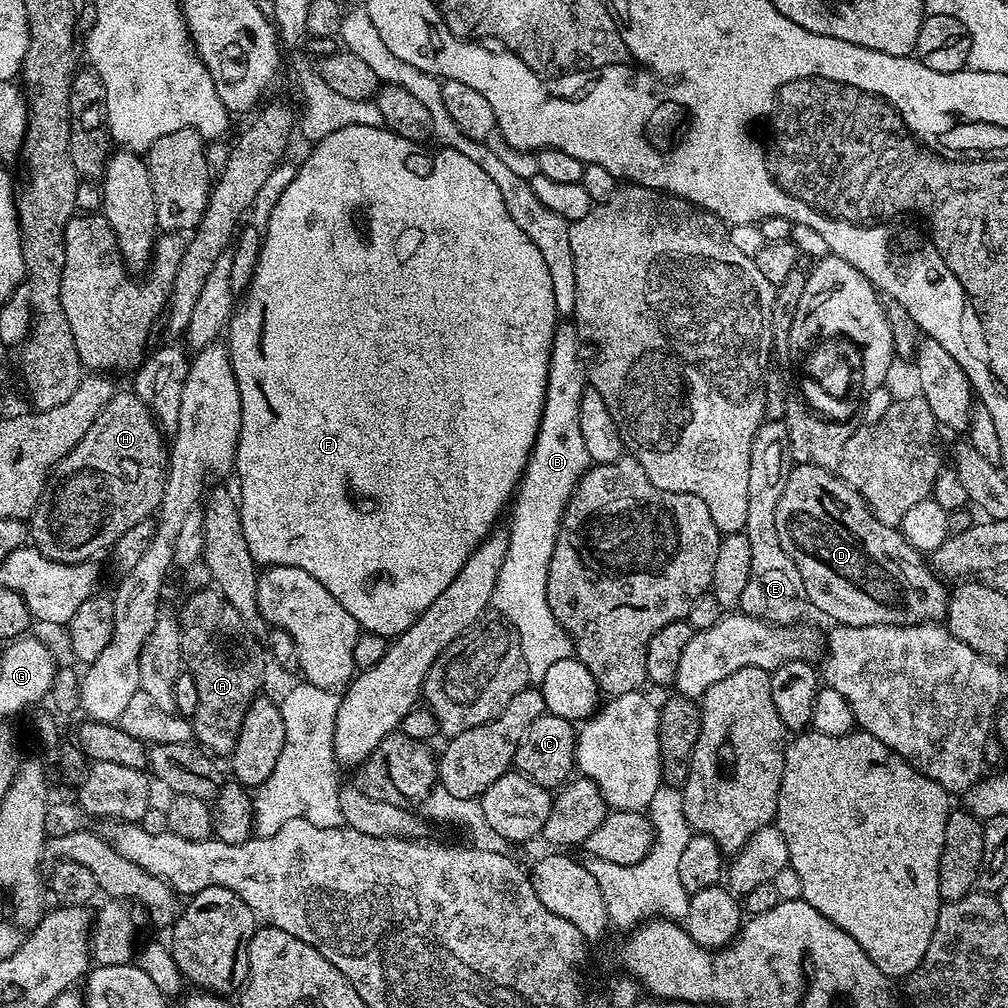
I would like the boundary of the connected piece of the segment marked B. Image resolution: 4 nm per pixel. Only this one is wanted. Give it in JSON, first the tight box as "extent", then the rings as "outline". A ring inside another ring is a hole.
{"extent":[492,323,592,686],"outline":[[[557,323],[552,334],[542,418],[532,453],[528,456],[528,465],[524,467],[524,475],[514,493],[512,525],[506,528],[506,558],[502,570],[498,570],[498,582],[492,595],[495,611],[509,620],[518,634],[528,682],[532,686],[540,686],[546,670],[554,662],[571,657],[574,652],[568,633],[550,610],[546,582],[550,558],[560,533],[560,520],[577,482],[592,464],[590,454],[586,454],[586,445],[582,443],[582,429],[578,427],[578,406],[582,406],[586,387],[586,368],[580,365],[580,348],[582,341],[576,335],[575,323]]]}

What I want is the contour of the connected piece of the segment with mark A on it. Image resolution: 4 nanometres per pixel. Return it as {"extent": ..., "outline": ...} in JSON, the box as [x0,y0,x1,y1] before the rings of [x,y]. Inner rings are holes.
{"extent":[178,587,266,757],"outline":[[[207,587],[194,593],[178,611],[182,658],[198,686],[198,710],[190,718],[195,743],[217,757],[227,757],[250,702],[261,691],[266,652],[258,637],[246,630],[238,610],[215,587]]]}

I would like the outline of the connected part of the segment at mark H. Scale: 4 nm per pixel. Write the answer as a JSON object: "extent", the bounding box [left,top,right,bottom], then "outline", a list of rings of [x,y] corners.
{"extent":[30,391,168,564],"outline":[[[117,391],[106,402],[102,414],[94,418],[94,426],[82,434],[82,442],[56,463],[40,505],[30,517],[30,540],[48,560],[63,564],[82,564],[91,561],[99,552],[107,553],[113,544],[137,522],[149,519],[159,509],[164,493],[164,475],[168,473],[166,437],[148,407],[138,399],[135,391]]]}

